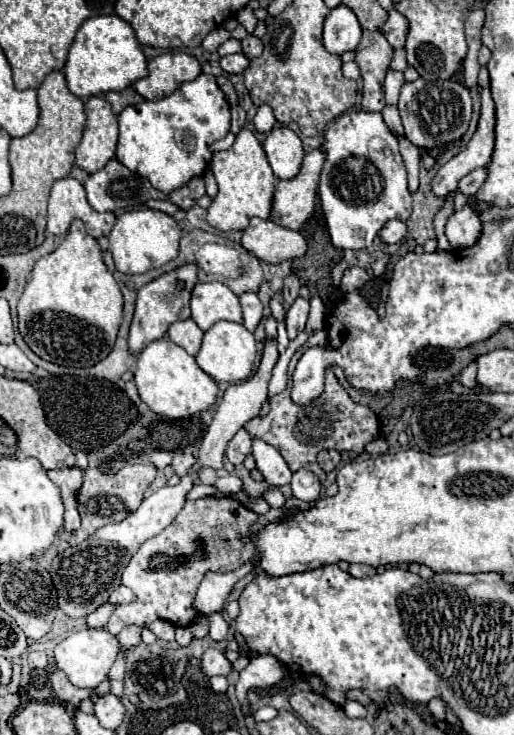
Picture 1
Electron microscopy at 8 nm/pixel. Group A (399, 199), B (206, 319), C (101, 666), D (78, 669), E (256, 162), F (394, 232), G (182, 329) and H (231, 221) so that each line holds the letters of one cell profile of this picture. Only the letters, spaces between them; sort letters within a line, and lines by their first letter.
A
B
C D
E H
F
G

